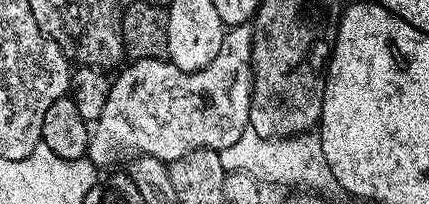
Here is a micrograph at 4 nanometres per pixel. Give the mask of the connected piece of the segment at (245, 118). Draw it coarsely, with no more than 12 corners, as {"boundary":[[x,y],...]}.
{"boundary":[[249,25],[202,70],[131,61],[88,158],[172,163],[250,125]]}

